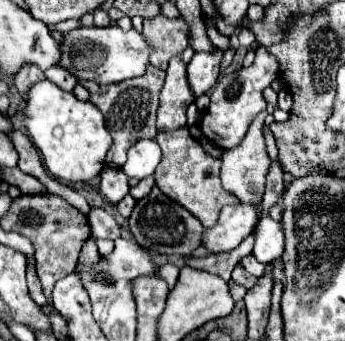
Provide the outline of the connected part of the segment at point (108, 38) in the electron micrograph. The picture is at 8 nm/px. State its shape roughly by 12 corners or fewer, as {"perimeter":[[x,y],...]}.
{"perimeter":[[76,28],[62,68],[98,84],[142,76],[154,46],[138,30]]}

